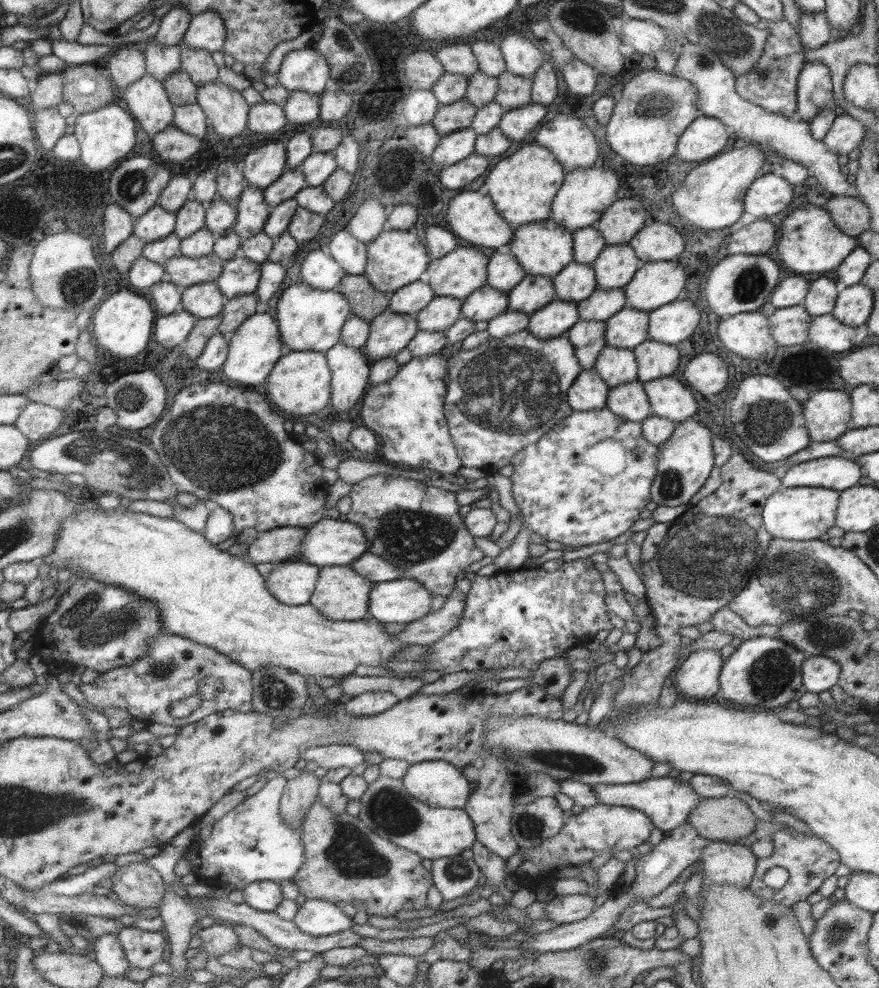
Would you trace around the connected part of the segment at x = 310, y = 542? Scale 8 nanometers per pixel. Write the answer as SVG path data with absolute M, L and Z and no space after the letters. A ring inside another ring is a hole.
M324 516L318 523L305 529L307 533L301 546L304 553L300 558L316 566L350 566L369 551L368 539L365 538L365 532L358 524Z

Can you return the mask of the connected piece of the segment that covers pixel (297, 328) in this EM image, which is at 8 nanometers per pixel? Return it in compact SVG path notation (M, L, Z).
M304 282L288 286L278 300L276 319L286 350L315 350L325 353L341 340L342 327L353 314L351 306L337 288L318 290Z

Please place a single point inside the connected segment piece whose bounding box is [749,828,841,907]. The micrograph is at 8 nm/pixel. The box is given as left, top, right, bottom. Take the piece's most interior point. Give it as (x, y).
(809, 860)

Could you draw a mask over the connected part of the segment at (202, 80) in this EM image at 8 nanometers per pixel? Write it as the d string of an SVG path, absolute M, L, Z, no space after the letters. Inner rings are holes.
M184 41L179 44L181 50L181 67L197 84L203 85L218 79L219 67L212 59L212 53L206 49L195 49Z

